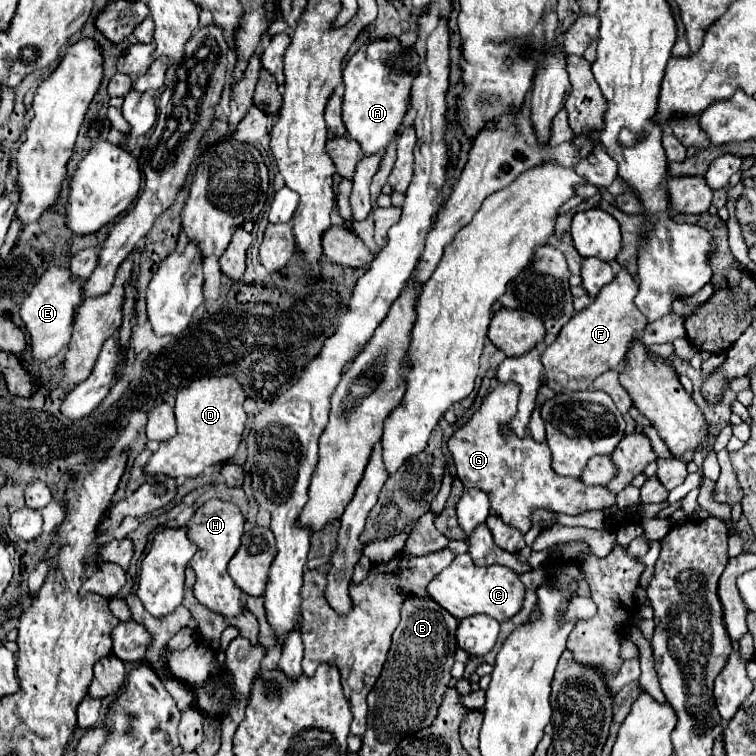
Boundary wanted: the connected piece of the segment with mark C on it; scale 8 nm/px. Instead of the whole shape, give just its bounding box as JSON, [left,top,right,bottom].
[427,554,525,622]

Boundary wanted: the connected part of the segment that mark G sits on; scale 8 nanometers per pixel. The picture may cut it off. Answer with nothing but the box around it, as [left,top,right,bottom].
[447,384,617,534]

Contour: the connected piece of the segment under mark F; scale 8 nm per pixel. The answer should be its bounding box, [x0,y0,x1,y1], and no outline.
[541,268,647,392]

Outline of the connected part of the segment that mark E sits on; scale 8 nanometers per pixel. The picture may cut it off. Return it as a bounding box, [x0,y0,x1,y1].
[21,266,85,360]

